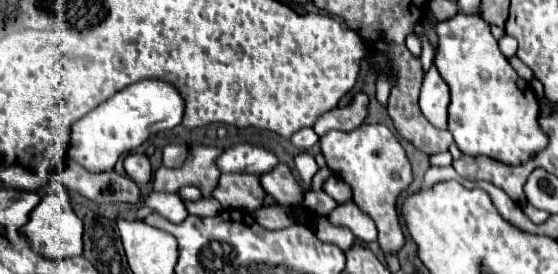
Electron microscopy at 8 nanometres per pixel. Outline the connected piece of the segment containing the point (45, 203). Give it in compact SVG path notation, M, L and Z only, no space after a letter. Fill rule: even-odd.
M50 179L47 186L43 188L43 198L39 202L39 206L35 208L35 212L31 212L29 222L25 224L23 232L31 244L31 248L47 258L73 258L73 256L81 256L83 254L83 222L77 218L77 214L73 212L71 204L69 204L69 194L63 188L63 184L57 180Z

